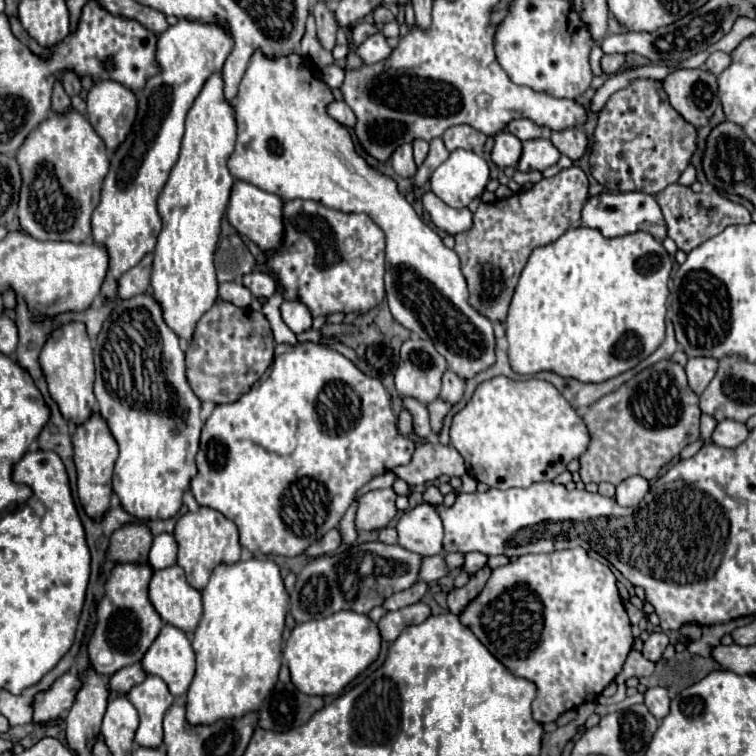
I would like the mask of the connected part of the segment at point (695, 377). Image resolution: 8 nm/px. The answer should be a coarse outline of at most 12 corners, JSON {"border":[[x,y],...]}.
{"border":[[688,359],[690,389],[700,395],[712,381],[718,361]]}

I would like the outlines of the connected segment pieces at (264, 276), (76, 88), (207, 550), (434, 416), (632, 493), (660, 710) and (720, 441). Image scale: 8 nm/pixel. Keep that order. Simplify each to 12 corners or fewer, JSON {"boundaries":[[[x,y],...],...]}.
{"boundaries":[[[258,269],[242,283],[258,299],[276,293],[276,281]],[[62,71],[62,85],[70,97],[80,93],[80,77],[76,71]],[[210,507],[176,523],[178,565],[204,589],[218,561],[240,559],[234,521]],[[438,399],[428,405],[432,431],[438,435],[444,417],[450,411],[446,401]],[[628,477],[616,487],[622,507],[638,505],[648,493],[644,477]],[[664,687],[646,691],[644,705],[660,721],[670,713]],[[724,419],[712,435],[722,447],[738,447],[748,437],[746,423]]]}

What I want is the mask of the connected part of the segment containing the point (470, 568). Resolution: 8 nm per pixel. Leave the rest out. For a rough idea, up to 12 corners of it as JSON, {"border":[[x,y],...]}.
{"border":[[466,553],[462,569],[472,575],[486,565],[486,555]]}

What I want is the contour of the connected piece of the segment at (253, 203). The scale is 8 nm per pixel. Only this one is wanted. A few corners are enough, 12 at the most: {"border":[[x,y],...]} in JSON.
{"border":[[236,181],[228,221],[276,251],[284,239],[278,195]]}

